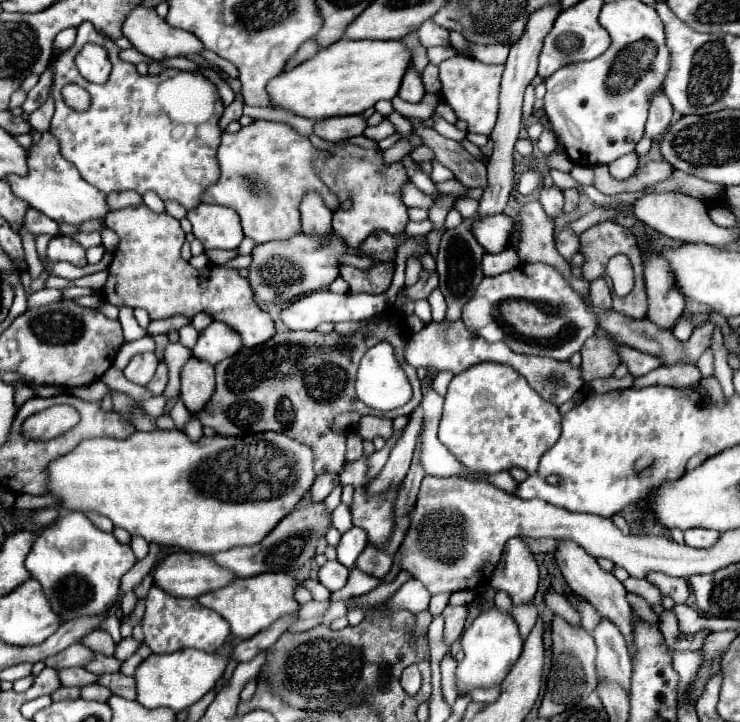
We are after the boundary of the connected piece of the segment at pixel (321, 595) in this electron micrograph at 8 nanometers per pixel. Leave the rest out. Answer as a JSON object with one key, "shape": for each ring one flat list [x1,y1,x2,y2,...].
{"shape":[[308,578,308,580,302,582,302,586,312,594,314,600,326,600,326,598,330,598,330,592,328,592,318,580,310,580,310,578]]}

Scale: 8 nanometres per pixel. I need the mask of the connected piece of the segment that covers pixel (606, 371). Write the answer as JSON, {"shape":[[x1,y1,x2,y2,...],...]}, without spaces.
{"shape":[[596,334,594,338,588,338,582,346,582,378,584,382,596,380,596,378,610,378,614,370,620,364,620,358,616,354,616,342,606,334]]}

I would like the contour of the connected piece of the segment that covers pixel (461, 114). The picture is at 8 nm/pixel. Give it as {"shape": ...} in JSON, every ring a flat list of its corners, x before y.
{"shape":[[456,56,452,60,440,64,442,96,446,104,454,108,458,120,464,120,468,124,468,132,488,136,496,124,498,86,500,86,504,66,490,66,484,62,476,62,474,58,462,58,462,56]]}

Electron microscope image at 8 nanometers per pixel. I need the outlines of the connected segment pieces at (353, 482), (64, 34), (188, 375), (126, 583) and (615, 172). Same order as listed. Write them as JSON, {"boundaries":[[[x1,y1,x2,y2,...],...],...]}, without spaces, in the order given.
{"boundaries":[[[366,456,356,460,356,462,350,462,344,466,344,470,340,472,340,484,346,486,364,486,364,478,366,478]],[[66,28,58,34,56,42,54,42,54,50,58,50,58,46,72,46,76,38,76,28]],[[190,358,182,368,180,396,184,406,192,416,196,416,200,414,200,410,204,410,212,394,214,394,214,366]],[[150,544,148,556,142,558,142,560,138,560,138,562,136,562,136,564,122,576,122,584,120,584,120,594,118,594,118,598,122,598,126,592,132,592,132,590,142,582,142,578,154,568,156,560,158,560,162,554,164,554,162,546]],[[632,152,632,154,626,154,626,156,610,162,608,170,612,178,626,180,626,178,630,178,634,174,636,166,638,166,638,156]]]}

